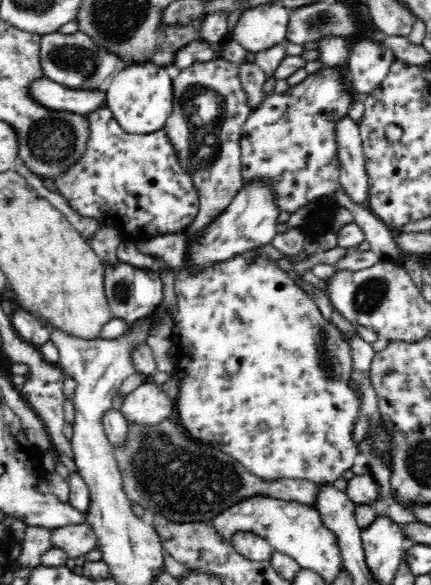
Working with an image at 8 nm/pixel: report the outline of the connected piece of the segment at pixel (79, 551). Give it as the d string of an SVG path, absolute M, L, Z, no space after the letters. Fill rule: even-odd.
M87 522L51 530L51 542L73 560L83 558L98 548L95 531Z

